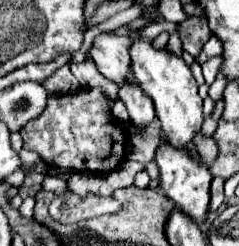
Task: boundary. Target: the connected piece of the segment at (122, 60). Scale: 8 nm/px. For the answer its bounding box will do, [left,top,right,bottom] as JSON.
[90,34,134,88]

